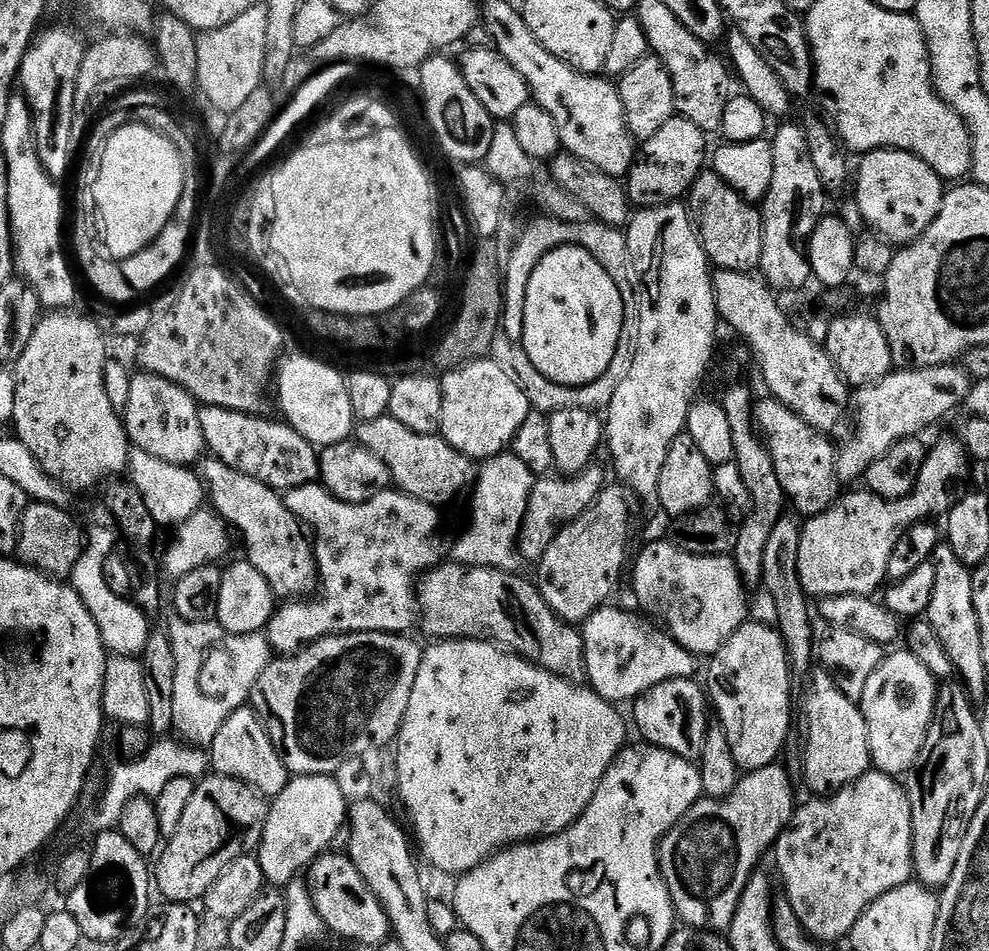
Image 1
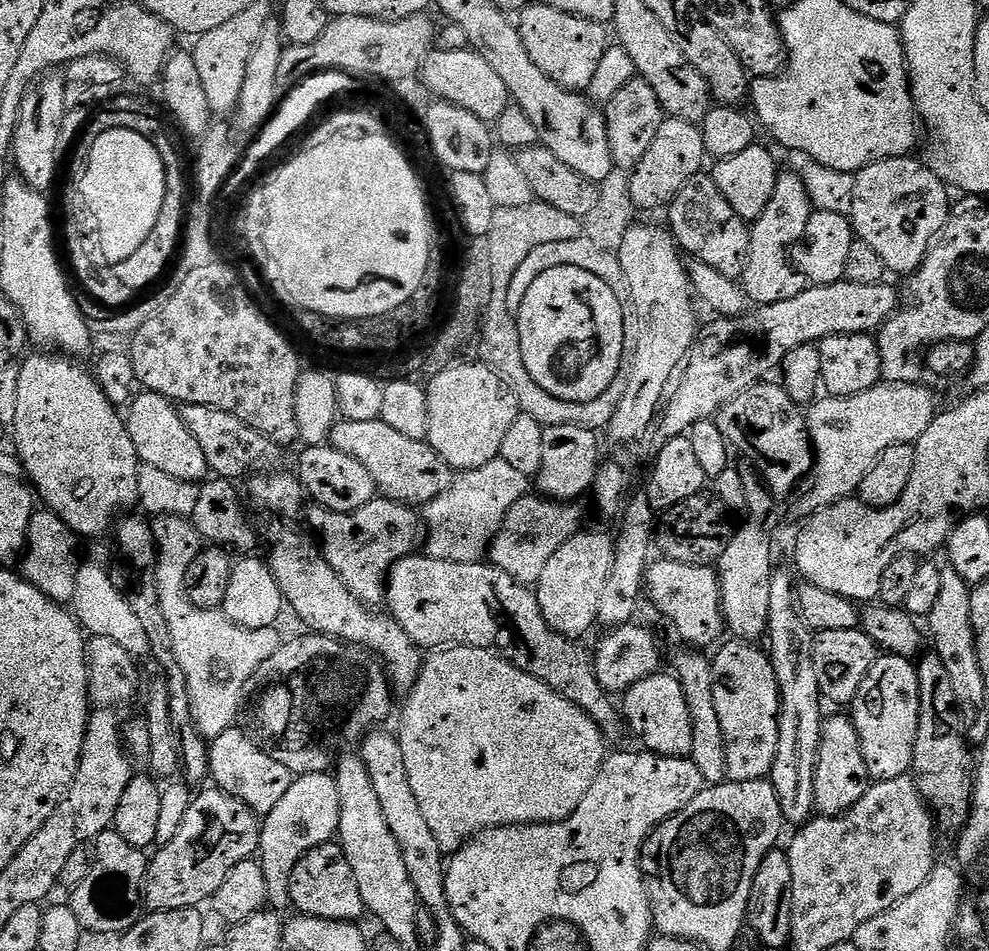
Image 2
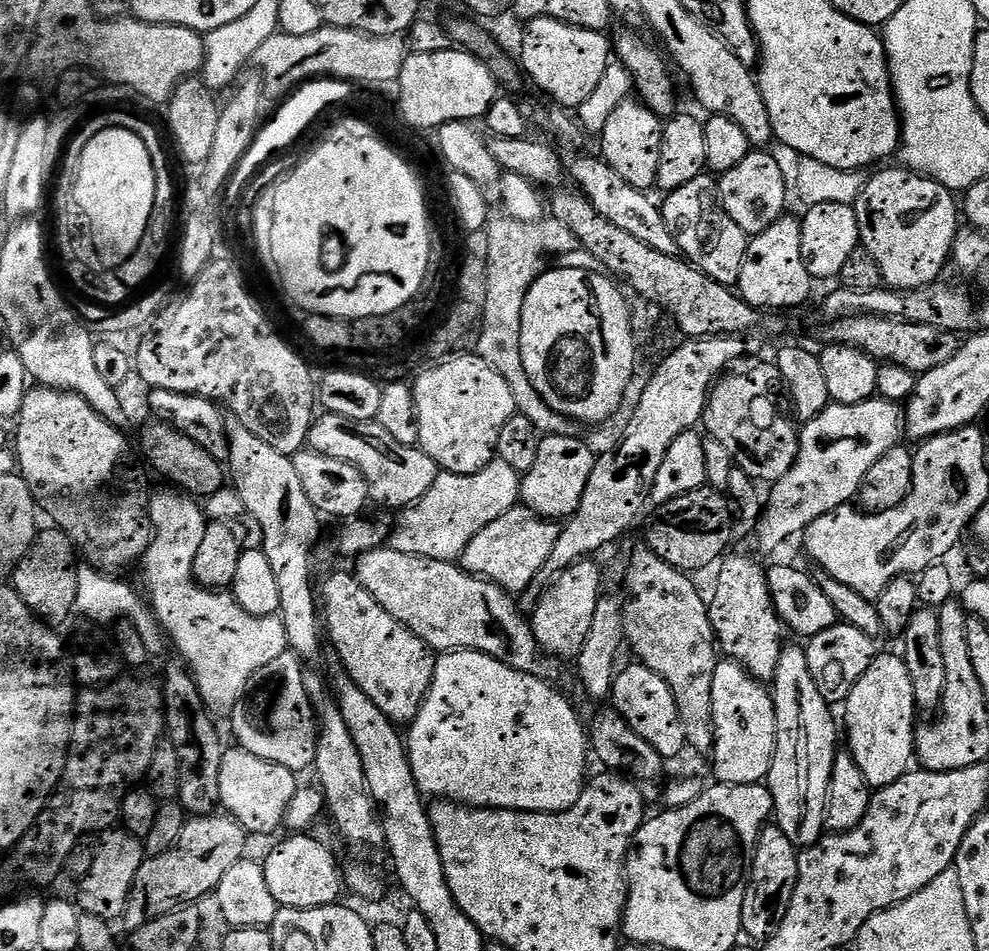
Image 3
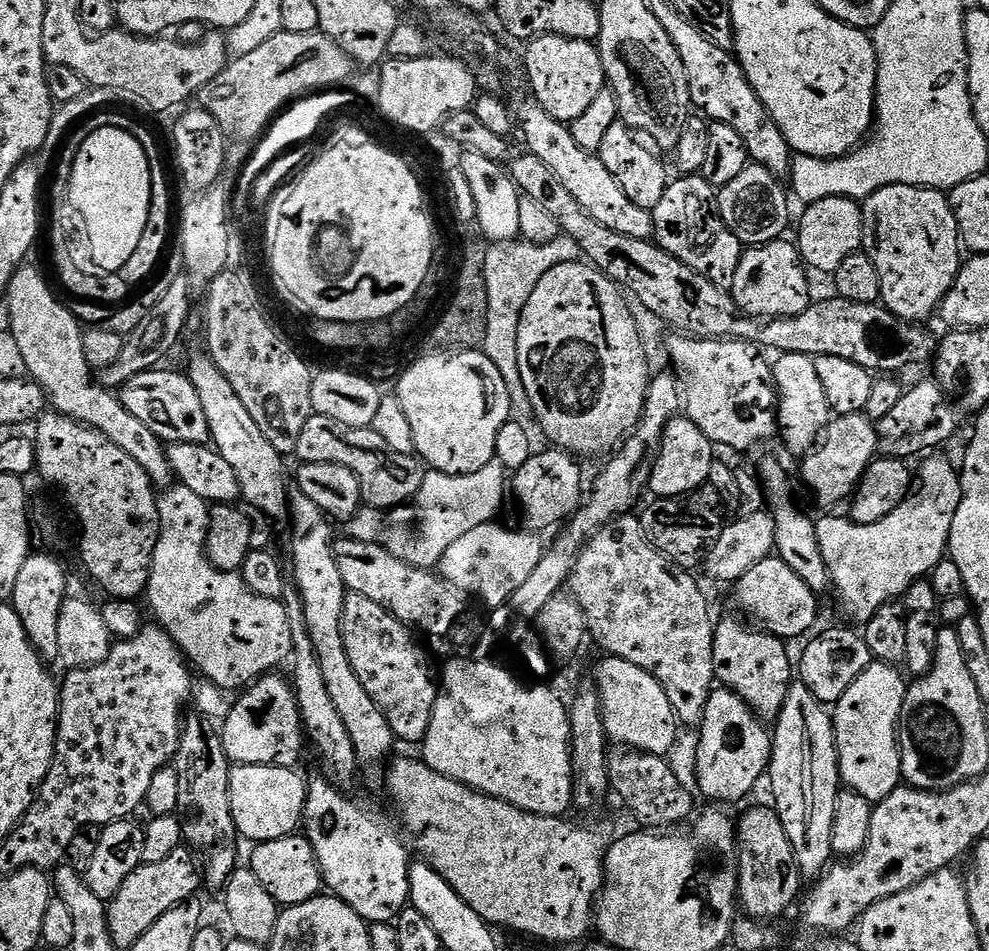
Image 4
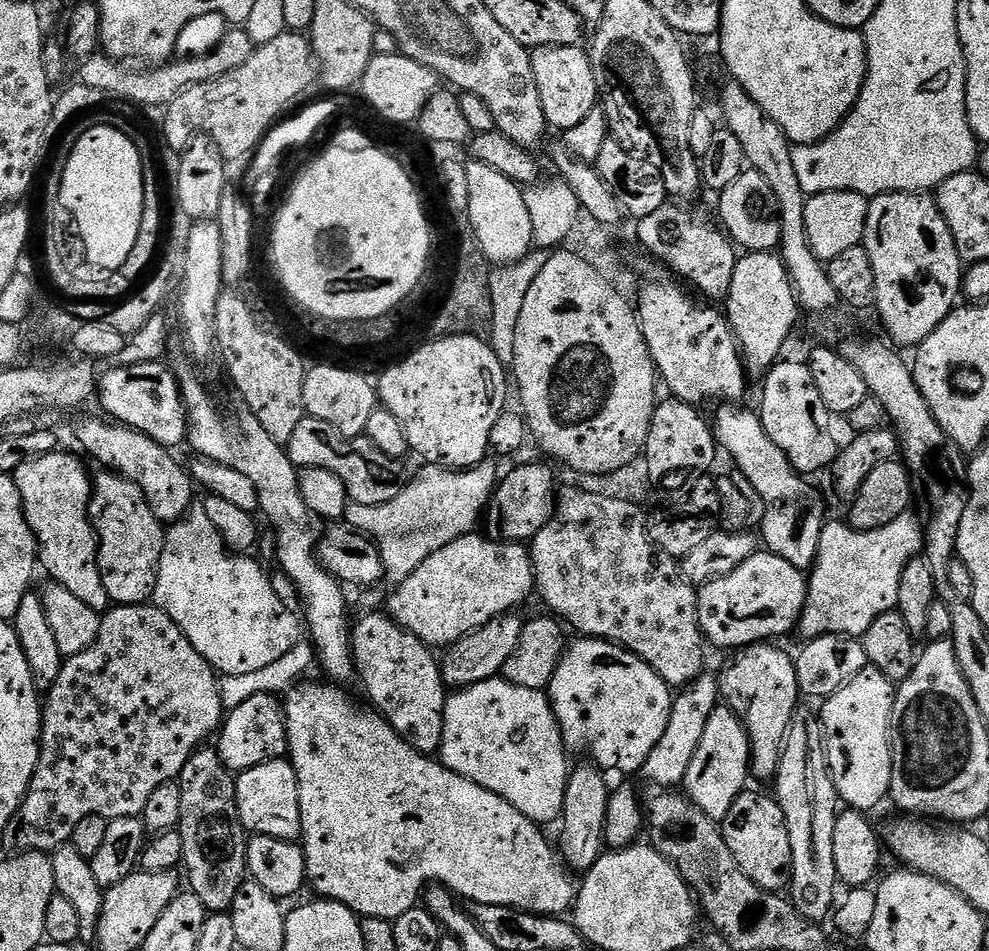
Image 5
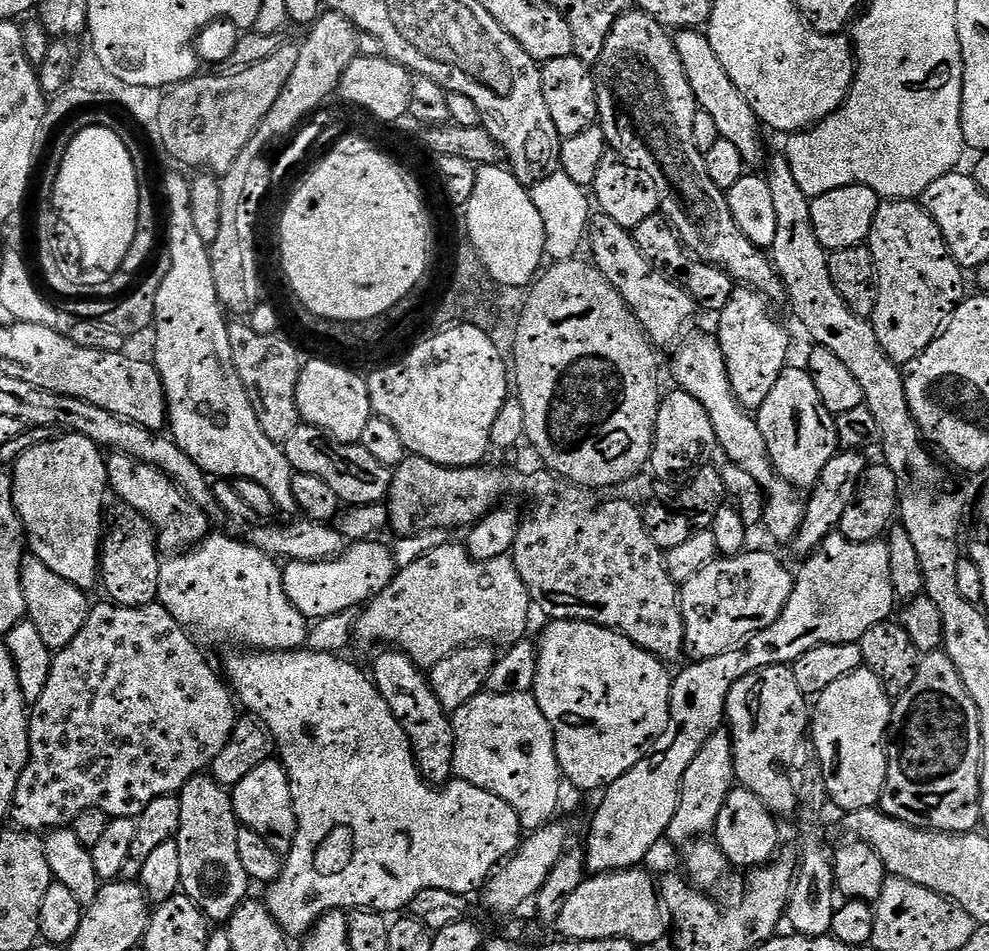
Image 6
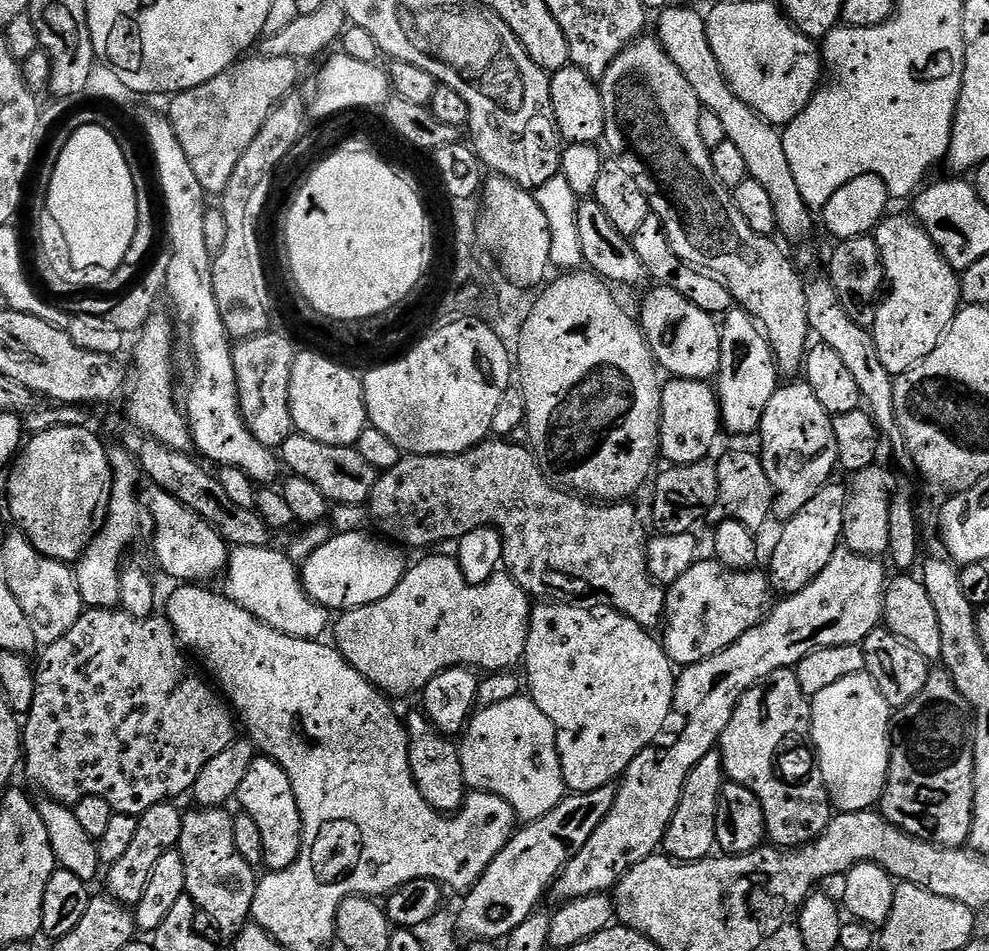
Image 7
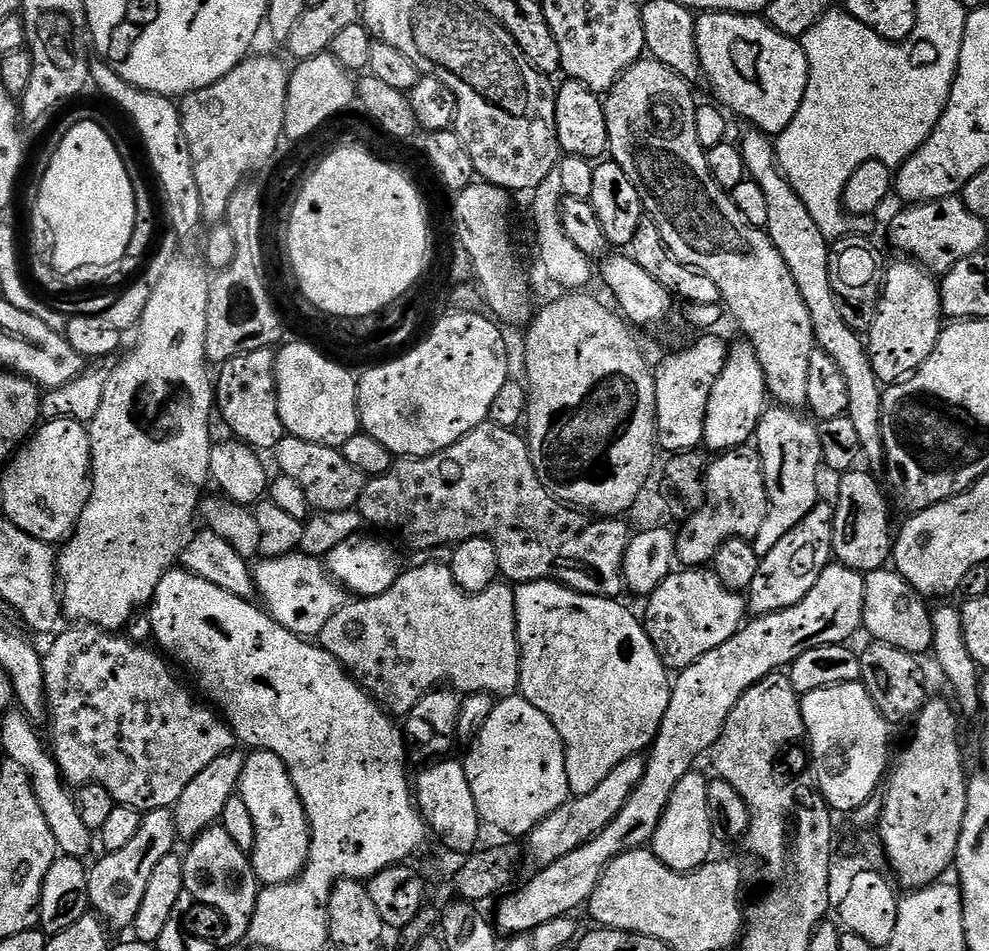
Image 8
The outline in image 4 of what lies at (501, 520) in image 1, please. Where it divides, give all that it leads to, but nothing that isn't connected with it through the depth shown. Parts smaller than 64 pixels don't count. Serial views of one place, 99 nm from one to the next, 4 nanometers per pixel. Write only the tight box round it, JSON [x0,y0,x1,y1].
[347,459,506,570]

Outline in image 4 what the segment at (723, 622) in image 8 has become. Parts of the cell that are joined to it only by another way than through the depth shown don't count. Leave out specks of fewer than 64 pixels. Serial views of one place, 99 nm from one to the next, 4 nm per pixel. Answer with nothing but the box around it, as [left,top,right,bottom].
[734,554,817,637]

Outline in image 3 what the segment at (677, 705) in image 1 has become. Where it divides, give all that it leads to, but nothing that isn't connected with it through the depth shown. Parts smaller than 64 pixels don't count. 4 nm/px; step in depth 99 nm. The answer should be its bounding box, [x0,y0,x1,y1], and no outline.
[610,662,685,758]

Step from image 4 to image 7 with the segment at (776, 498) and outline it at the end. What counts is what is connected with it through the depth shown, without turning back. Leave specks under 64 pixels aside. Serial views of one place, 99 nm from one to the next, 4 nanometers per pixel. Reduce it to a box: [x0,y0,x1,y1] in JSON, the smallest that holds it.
[638,286,720,381]

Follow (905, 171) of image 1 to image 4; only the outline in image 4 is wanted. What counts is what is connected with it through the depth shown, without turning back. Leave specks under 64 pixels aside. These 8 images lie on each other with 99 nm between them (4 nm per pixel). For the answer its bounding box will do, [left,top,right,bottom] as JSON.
[863,184,962,322]

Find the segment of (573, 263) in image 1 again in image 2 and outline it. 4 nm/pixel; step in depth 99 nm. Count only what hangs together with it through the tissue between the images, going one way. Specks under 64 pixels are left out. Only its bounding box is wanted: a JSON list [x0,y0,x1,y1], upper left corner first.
[515,266,623,402]

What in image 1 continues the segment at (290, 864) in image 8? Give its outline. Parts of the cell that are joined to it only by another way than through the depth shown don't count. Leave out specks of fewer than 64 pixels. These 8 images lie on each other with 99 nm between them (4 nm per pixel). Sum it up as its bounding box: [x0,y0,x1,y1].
[210,706,290,798]

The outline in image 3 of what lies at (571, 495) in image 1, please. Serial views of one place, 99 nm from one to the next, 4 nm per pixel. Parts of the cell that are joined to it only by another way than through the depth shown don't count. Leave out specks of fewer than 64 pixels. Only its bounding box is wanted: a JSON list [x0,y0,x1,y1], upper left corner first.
[459,508,560,594]

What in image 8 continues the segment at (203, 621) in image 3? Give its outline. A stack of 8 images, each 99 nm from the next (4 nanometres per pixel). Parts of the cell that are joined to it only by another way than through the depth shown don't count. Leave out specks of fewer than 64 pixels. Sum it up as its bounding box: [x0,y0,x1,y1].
[254,551,346,638]

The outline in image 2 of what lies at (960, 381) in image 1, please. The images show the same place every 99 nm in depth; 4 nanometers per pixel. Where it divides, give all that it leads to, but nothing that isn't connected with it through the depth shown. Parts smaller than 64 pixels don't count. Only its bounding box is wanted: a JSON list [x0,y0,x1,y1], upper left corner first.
[800,382,938,514]

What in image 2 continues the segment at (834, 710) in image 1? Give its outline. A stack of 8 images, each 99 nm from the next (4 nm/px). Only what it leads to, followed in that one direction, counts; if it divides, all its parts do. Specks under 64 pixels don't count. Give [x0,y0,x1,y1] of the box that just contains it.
[814,716,870,816]

